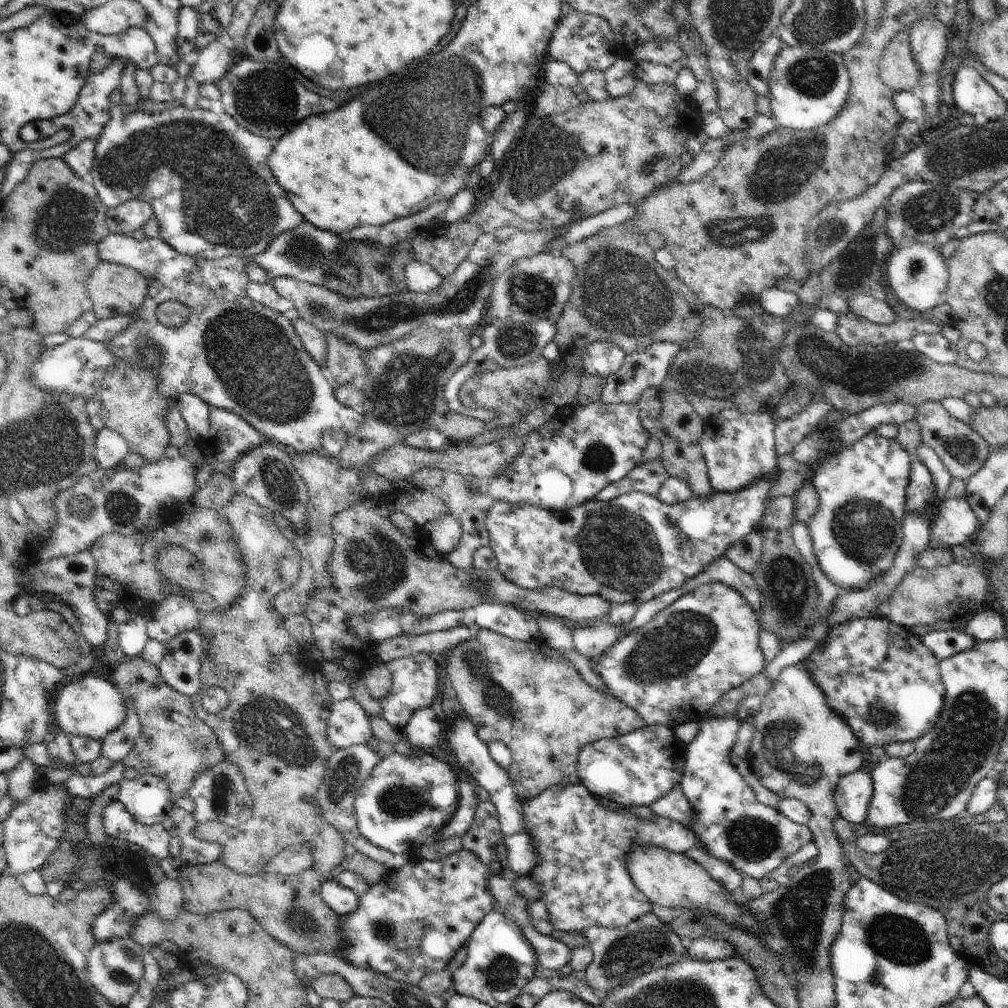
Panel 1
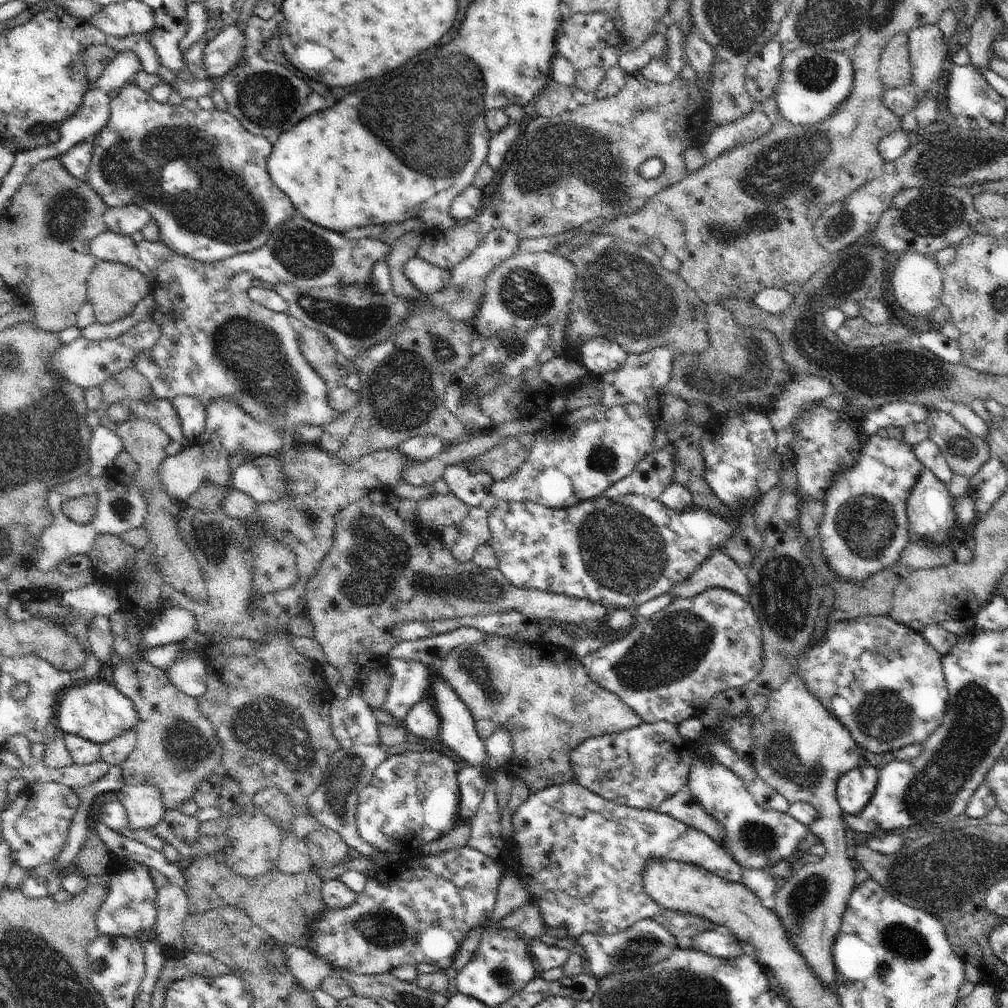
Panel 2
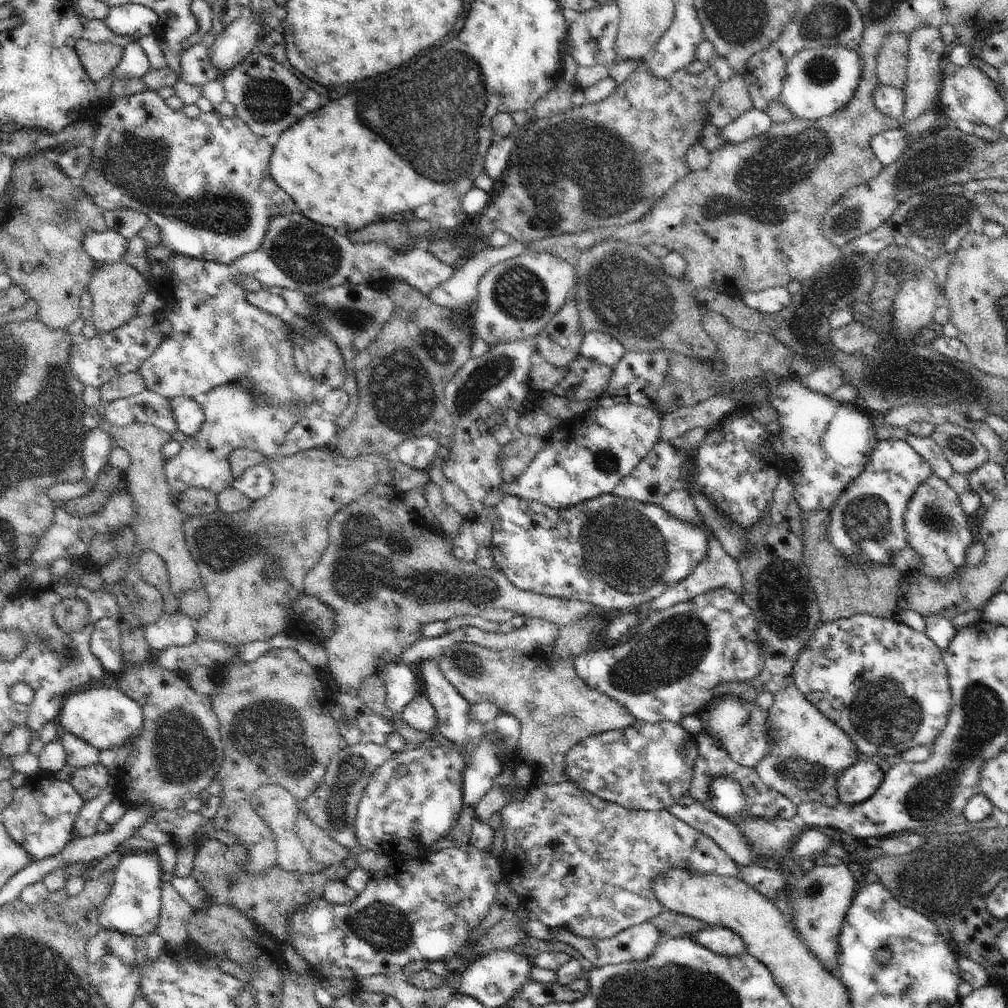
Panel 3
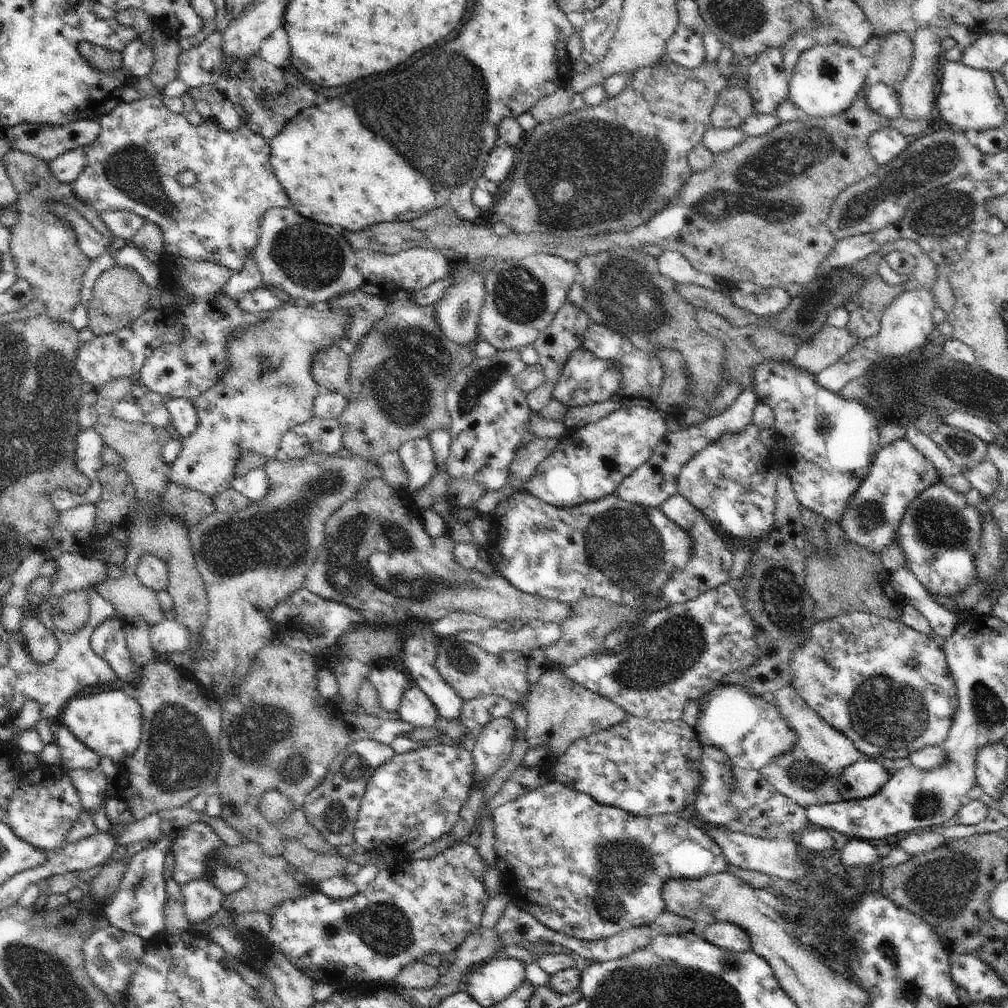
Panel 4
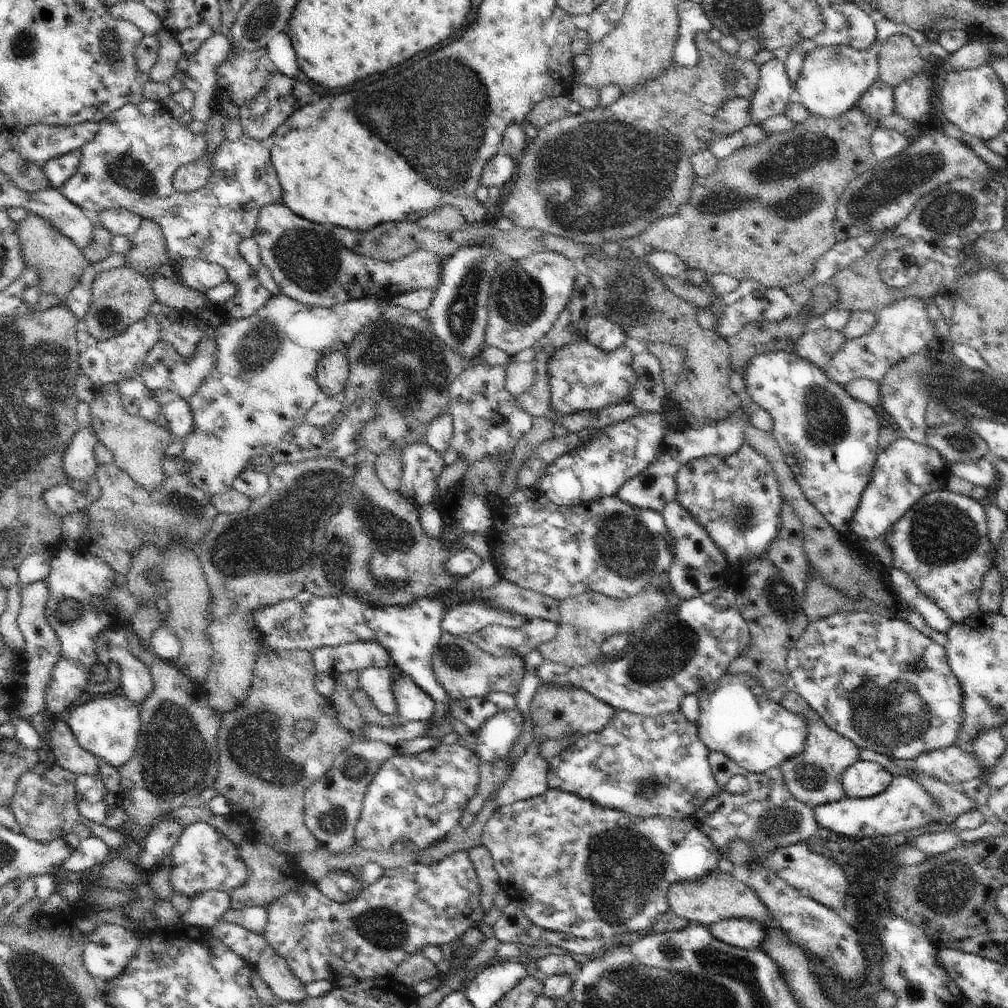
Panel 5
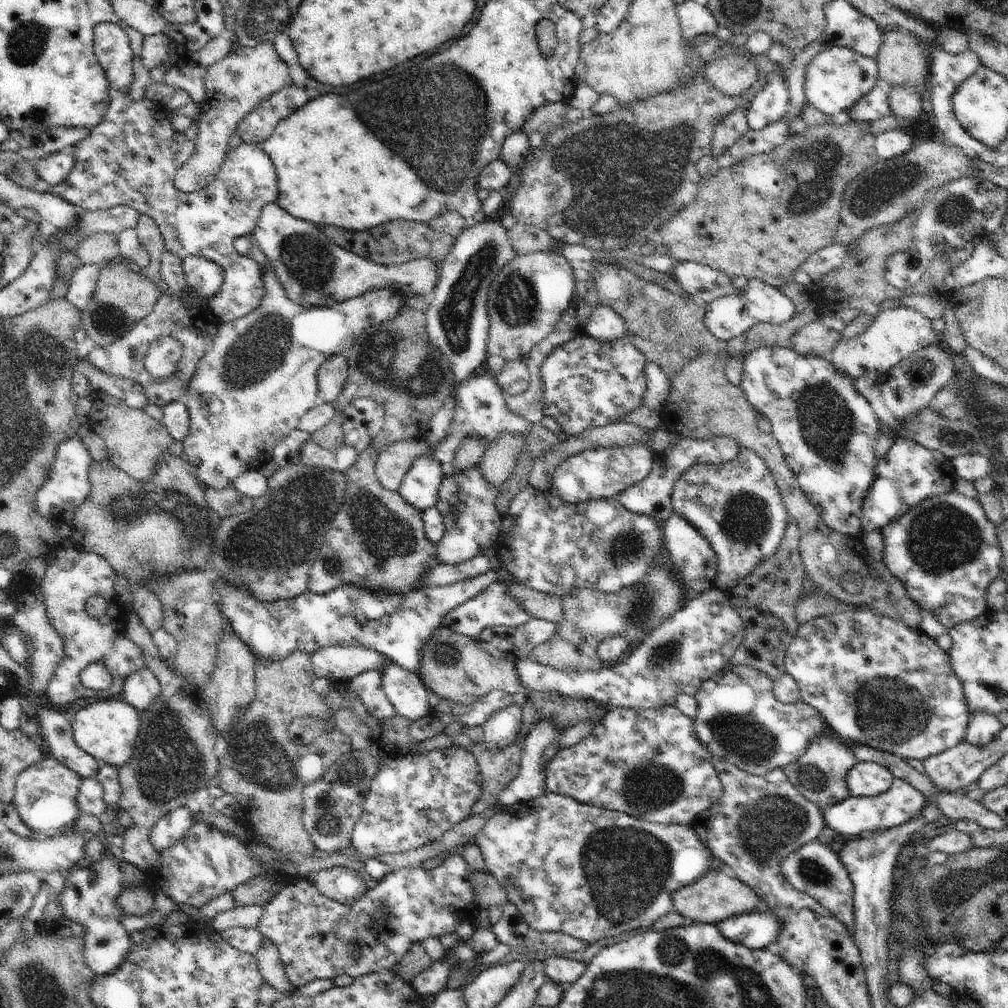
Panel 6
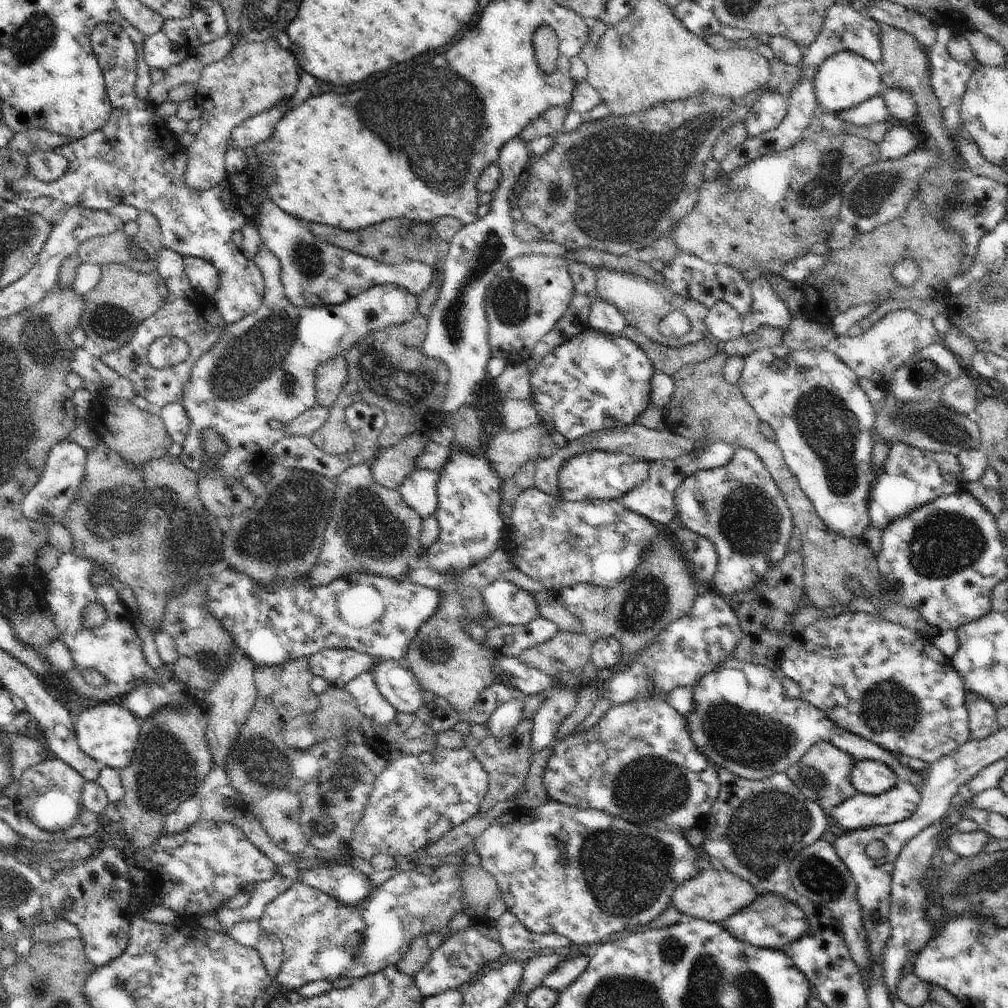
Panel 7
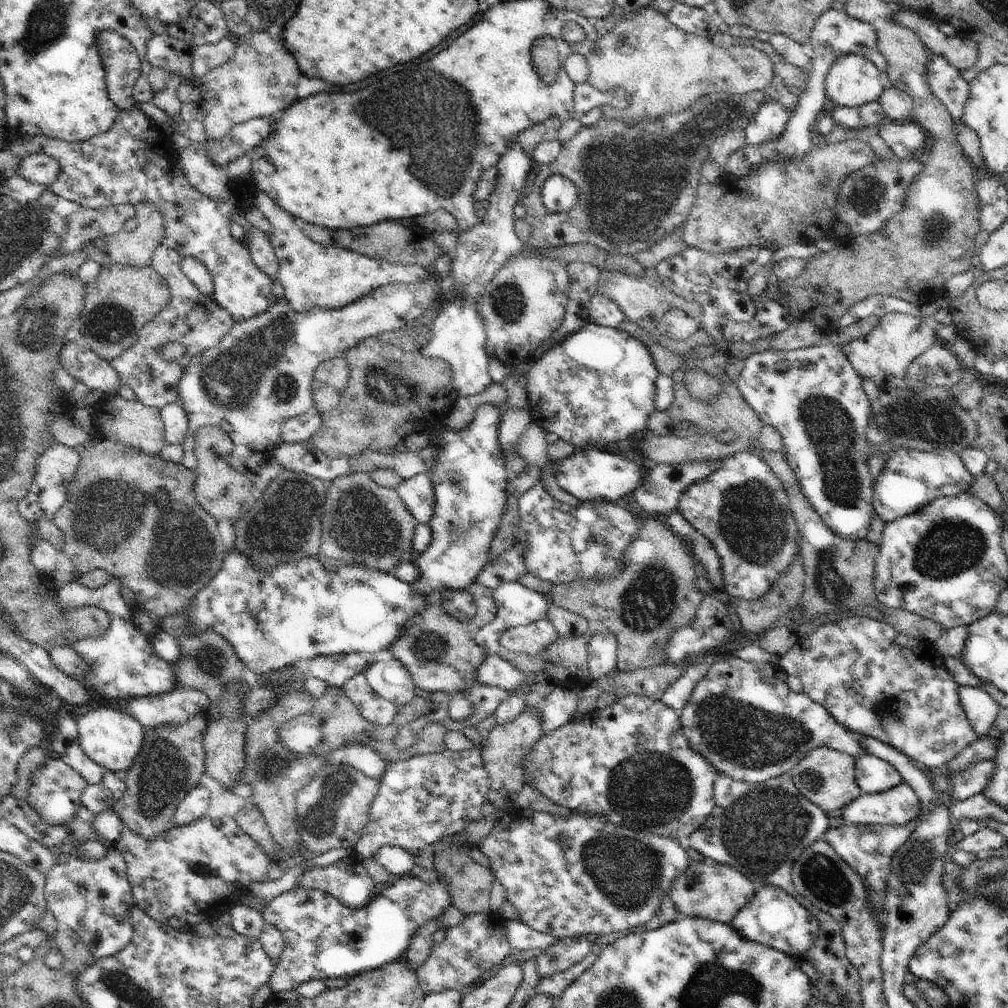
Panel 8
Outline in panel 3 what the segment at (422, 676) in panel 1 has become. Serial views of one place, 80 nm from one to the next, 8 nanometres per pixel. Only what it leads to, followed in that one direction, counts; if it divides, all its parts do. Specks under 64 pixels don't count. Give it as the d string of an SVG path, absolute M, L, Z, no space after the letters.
M392 662L382 666L377 674L386 688L385 706L397 716L404 712L406 704L412 702L414 696L424 692L416 665Z

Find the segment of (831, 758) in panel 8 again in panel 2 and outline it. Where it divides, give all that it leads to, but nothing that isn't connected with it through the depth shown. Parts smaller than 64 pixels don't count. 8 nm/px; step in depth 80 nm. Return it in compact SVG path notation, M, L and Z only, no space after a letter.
M796 670L788 676L788 680L774 690L768 697L768 704L764 712L755 718L752 726L752 738L754 738L753 766L756 773L768 784L774 788L778 794L784 796L789 803L803 801L810 804L820 817L813 824L810 824L810 835L815 842L822 844L826 848L826 854L818 863L811 863L802 866L796 872L791 872L785 881L783 881L773 894L774 904L771 906L772 912L780 916L780 924L788 932L790 944L798 948L804 956L804 960L812 966L814 974L818 980L826 986L833 988L836 979L836 968L832 958L832 948L840 932L843 922L843 915L848 907L848 898L854 892L855 884L854 868L851 866L851 850L845 840L845 831L843 823L843 812L838 804L836 792L840 778L854 770L863 763L860 754L860 746L848 731L848 728L842 726L840 720L830 716L830 712L820 704L816 696L812 696L804 684L804 680L798 676Z

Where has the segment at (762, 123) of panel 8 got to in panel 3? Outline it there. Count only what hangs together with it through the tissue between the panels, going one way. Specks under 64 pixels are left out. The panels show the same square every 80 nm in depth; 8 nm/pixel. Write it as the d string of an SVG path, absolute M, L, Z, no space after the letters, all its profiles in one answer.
M776 43L749 58L741 81L752 97L754 109L765 111L774 100L779 100L786 68L787 62Z

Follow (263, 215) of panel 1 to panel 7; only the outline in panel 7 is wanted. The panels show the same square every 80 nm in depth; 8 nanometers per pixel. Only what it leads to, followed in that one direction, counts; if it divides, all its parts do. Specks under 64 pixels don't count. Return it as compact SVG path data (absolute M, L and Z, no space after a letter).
M101 22L91 34L91 45L97 61L104 75L106 94L112 105L112 112L104 128L91 135L68 144L58 146L54 152L62 154L68 159L67 171L52 183L39 181L32 176L9 180L7 188L13 196L25 198L28 204L40 196L50 196L62 200L69 208L81 206L85 209L111 209L117 204L127 204L138 210L146 210L157 216L161 226L161 241L164 247L175 250L183 257L191 256L207 260L218 271L219 285L212 300L217 311L226 323L242 320L245 316L255 313L261 305L265 295L265 280L259 266L248 259L241 248L232 241L232 234L242 230L246 223L250 223L264 199L268 199L267 186L261 184L261 175L257 168L253 149L247 149L245 154L249 158L246 169L237 174L227 174L222 186L218 185L208 190L196 190L185 183L187 169L187 148L180 144L178 136L166 127L166 119L155 114L157 106L148 100L136 98L135 83L137 81L137 50L128 34L121 26Z

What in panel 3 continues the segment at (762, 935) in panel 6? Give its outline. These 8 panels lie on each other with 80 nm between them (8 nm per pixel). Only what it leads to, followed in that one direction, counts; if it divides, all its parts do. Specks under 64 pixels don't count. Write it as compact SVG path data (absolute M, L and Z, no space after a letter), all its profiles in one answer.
M708 925L694 936L706 948L726 956L736 956L746 951L744 939L731 928L722 925Z

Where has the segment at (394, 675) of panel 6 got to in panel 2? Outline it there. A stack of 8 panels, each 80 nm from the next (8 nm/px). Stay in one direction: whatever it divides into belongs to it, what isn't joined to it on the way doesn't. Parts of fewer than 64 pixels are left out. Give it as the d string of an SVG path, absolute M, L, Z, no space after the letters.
M431 696L426 697L424 701L420 700L416 706L412 706L404 722L408 731L416 738L420 738L420 741L434 740L439 737L440 718Z

